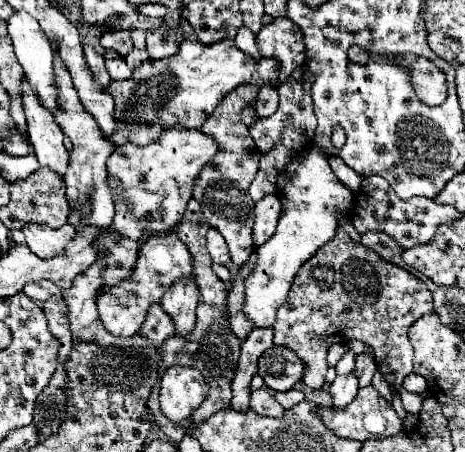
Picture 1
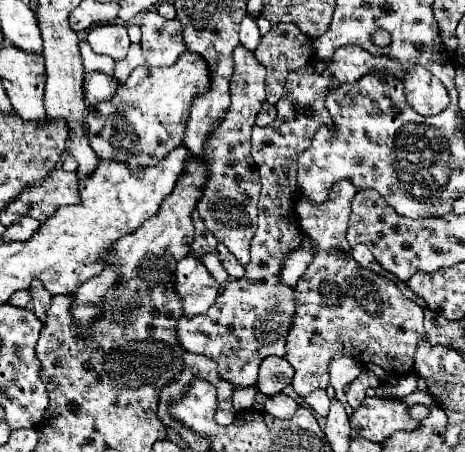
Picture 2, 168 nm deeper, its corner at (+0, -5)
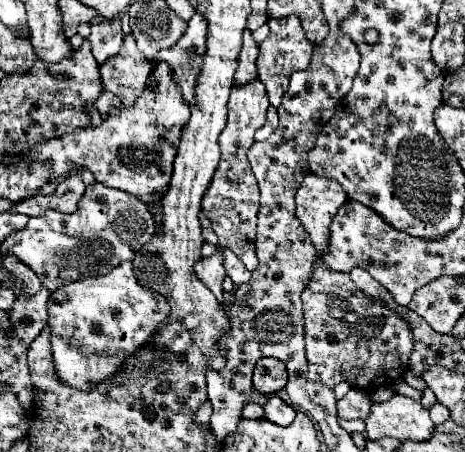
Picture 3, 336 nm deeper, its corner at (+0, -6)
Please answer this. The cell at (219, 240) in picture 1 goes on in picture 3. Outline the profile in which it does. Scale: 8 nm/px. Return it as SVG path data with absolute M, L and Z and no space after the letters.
M218 246L218 254L222 254L224 258L224 268L226 268L226 274L232 278L232 282L238 286L238 284L244 284L248 282L250 278L250 272L246 270L246 266L236 258L236 254L228 248L222 248Z

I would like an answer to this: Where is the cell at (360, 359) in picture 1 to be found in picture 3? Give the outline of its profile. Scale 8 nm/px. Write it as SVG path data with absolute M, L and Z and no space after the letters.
M350 390L342 400L338 400L338 416L346 420L356 420L356 418L366 418L370 414L372 400L362 394L360 390Z

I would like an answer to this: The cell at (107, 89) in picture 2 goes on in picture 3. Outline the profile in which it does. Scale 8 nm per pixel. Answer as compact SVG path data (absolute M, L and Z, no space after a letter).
M102 92L100 98L98 98L94 104L96 104L98 112L104 116L104 114L108 114L108 110L110 110L112 106L120 106L122 102L120 102L120 98L116 98L112 92Z

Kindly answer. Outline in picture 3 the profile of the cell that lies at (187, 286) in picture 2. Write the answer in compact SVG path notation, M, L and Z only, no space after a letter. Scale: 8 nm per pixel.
M212 254L208 258L200 258L200 262L196 262L194 266L196 278L216 296L216 300L222 304L222 280L226 276L226 270L220 262L220 254Z

